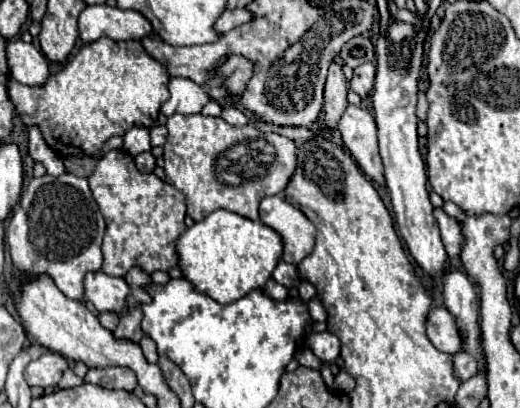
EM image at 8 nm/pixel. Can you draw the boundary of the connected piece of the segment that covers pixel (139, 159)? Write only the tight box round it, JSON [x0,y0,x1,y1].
[134,152,156,172]

